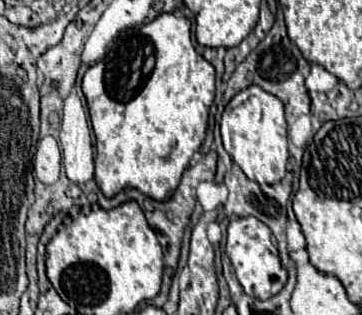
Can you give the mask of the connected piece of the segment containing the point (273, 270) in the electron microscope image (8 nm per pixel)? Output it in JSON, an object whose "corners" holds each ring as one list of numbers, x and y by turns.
{"corners":[[241,217,229,223,227,229,227,255,235,269,237,281,243,291,257,299,269,299,277,295,287,283,287,271,279,259,277,245,273,243,273,235,265,223,255,217]]}

